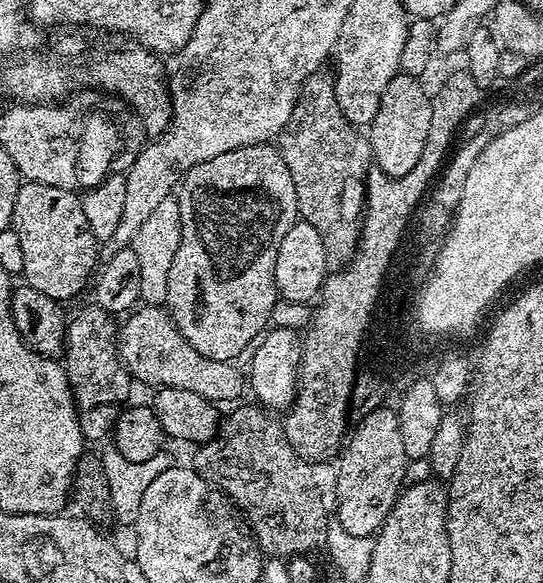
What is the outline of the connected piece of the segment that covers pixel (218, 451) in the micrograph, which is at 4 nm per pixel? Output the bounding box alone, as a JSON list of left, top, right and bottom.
[193,412,333,559]

